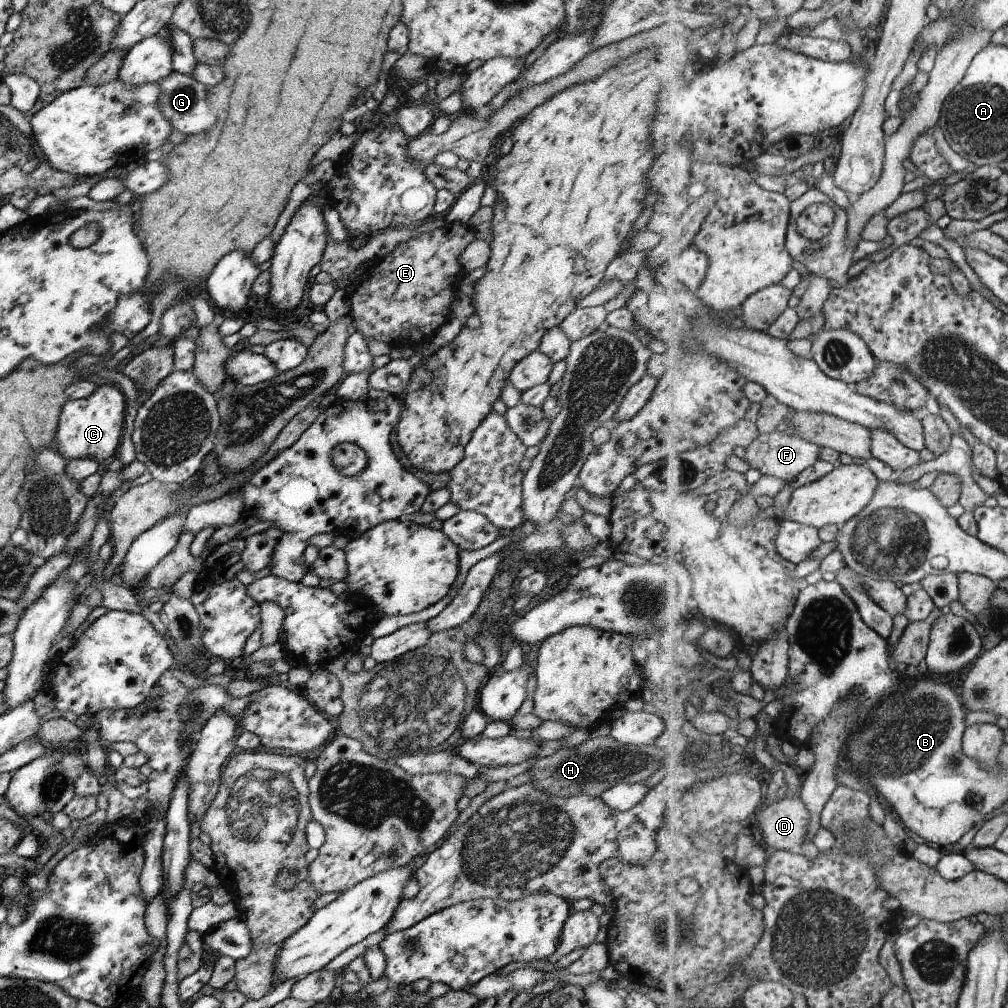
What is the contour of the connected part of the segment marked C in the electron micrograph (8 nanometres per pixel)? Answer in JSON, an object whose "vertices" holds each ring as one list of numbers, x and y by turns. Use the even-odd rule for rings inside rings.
{"vertices":[[99,385,86,399,70,399,60,410,54,444,65,462,73,459,95,459,104,465,117,455,124,428,127,400,117,386]]}

